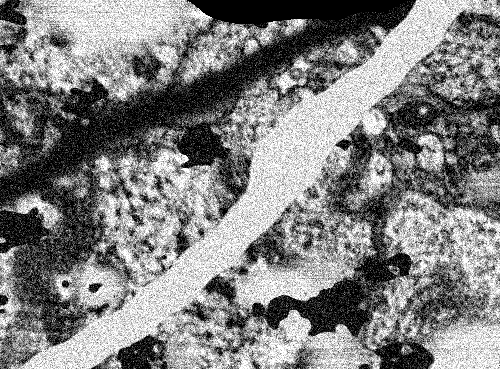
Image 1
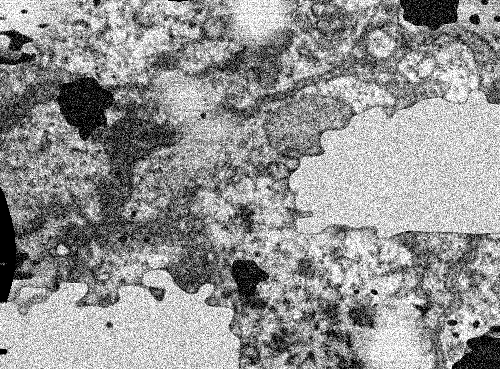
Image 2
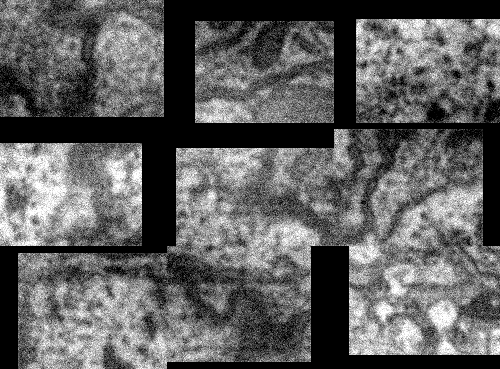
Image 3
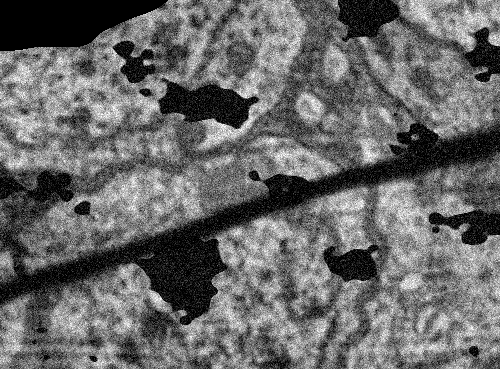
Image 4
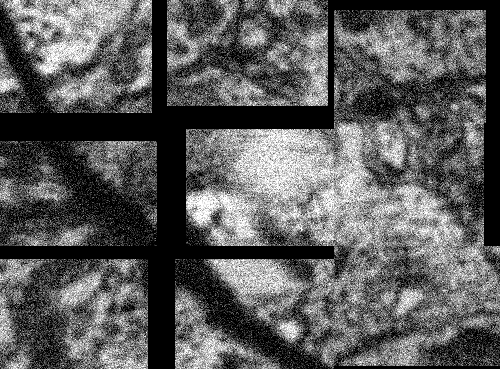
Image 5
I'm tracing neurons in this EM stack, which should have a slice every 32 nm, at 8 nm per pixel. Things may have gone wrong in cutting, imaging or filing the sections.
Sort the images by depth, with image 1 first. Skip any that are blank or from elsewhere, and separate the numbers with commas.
1, 3, 2, 5, 4

